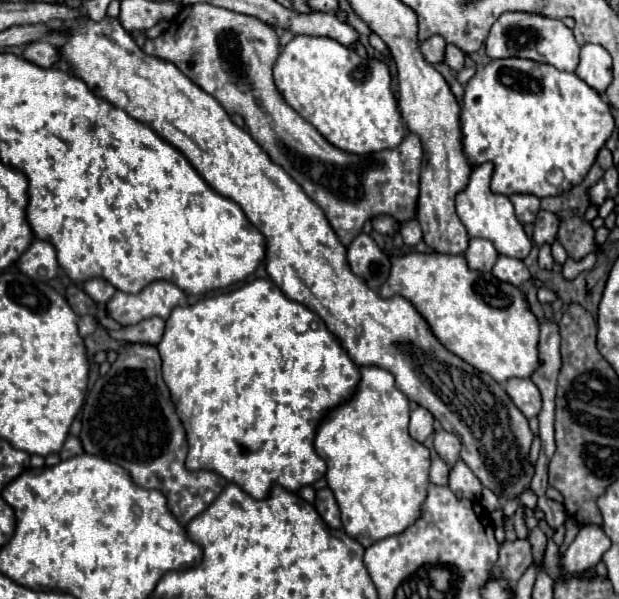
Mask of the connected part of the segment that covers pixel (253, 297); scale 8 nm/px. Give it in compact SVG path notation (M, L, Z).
M259 278L253 280L241 288L235 288L231 292L223 292L223 294L215 294L209 298L199 300L193 306L177 306L169 320L165 322L165 332L161 342L157 344L159 354L161 354L161 374L163 380L171 392L171 400L175 404L175 414L179 416L185 434L187 434L187 444L189 444L189 452L187 452L187 460L185 460L185 468L187 470L211 470L217 472L219 476L223 476L225 480L237 484L241 490L245 490L247 494L251 494L253 498L265 498L271 484L279 484L289 492L297 492L303 486L313 484L317 478L321 478L327 470L323 458L317 456L315 448L313 448L313 438L315 438L315 430L317 424L321 422L321 418L335 406L339 406L341 402L345 402L355 386L359 384L359 368L357 364L353 364L353 360L347 356L347 352L341 348L341 344L335 340L335 336L327 330L325 322L311 312L309 308L305 308L301 302L289 300L271 280L267 278Z

